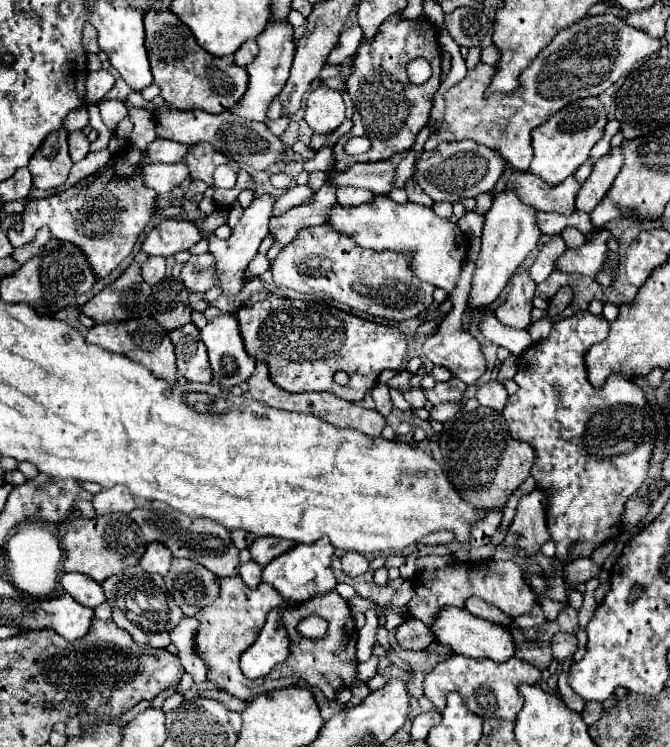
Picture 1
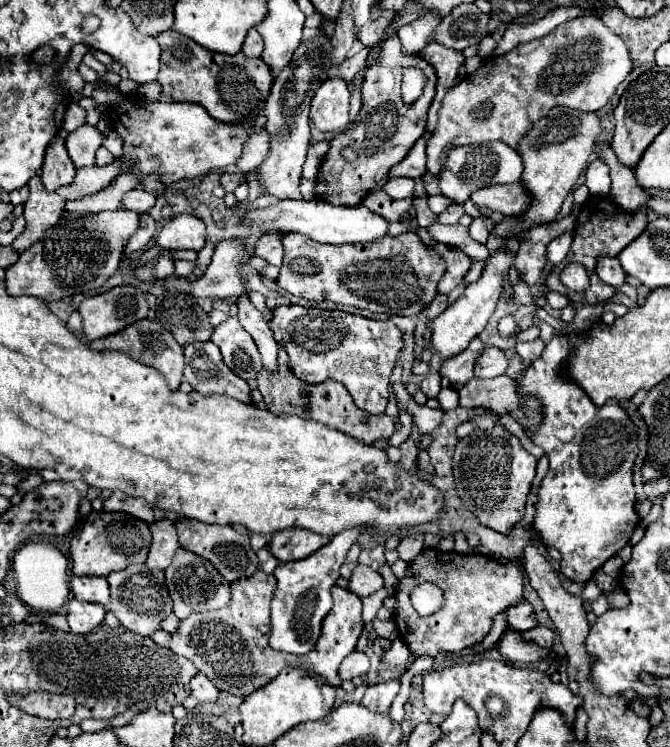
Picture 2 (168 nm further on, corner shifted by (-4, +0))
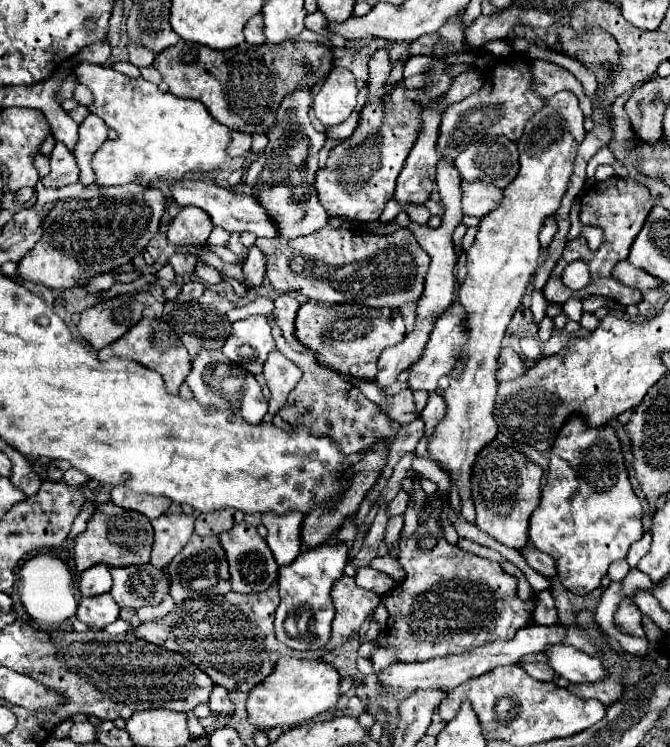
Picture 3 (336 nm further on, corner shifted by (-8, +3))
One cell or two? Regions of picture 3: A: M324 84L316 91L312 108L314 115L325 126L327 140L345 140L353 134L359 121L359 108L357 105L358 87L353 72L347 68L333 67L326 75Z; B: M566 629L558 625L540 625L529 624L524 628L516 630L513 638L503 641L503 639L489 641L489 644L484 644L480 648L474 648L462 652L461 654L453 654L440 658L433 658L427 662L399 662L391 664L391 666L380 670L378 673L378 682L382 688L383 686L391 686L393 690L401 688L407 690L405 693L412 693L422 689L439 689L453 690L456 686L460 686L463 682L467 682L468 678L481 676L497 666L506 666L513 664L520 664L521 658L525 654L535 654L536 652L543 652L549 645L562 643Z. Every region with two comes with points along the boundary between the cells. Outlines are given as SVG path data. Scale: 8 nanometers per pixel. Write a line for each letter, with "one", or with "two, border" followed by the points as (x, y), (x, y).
A: two, border (354, 108), (344, 121), (327, 129)
B: one

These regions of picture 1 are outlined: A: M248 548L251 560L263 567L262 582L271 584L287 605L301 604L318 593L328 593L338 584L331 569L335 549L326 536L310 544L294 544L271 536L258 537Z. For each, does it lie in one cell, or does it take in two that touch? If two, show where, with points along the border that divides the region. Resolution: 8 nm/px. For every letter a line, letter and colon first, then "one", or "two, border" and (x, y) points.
A: two, border (294, 546), (275, 556), (263, 567)

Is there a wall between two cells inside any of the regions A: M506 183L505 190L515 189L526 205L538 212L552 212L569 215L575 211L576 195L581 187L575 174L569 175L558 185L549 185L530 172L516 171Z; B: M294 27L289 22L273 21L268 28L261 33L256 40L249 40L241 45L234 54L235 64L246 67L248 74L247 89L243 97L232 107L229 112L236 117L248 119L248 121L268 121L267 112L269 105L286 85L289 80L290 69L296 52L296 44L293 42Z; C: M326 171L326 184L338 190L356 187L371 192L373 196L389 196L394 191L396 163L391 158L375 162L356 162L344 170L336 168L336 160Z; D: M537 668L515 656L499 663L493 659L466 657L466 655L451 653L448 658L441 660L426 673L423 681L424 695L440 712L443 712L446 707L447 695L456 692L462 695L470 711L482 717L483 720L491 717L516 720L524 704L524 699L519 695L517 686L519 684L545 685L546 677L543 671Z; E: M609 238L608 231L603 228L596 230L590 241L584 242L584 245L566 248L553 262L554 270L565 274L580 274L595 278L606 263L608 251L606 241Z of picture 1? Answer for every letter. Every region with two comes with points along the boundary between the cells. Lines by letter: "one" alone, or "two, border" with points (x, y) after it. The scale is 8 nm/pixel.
A: one
B: two, border (256, 40), (258, 52), (254, 59), (245, 66)
C: one
D: one
E: one

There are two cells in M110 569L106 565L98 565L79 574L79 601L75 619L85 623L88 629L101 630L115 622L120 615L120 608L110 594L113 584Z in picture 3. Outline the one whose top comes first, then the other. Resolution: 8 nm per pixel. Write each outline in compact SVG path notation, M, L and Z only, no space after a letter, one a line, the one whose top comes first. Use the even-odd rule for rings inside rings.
M98 565L80 573L79 596L93 597L110 593L113 584L110 569L106 565Z
M110 593L93 596L79 596L75 619L85 623L88 629L101 630L119 617L120 608Z

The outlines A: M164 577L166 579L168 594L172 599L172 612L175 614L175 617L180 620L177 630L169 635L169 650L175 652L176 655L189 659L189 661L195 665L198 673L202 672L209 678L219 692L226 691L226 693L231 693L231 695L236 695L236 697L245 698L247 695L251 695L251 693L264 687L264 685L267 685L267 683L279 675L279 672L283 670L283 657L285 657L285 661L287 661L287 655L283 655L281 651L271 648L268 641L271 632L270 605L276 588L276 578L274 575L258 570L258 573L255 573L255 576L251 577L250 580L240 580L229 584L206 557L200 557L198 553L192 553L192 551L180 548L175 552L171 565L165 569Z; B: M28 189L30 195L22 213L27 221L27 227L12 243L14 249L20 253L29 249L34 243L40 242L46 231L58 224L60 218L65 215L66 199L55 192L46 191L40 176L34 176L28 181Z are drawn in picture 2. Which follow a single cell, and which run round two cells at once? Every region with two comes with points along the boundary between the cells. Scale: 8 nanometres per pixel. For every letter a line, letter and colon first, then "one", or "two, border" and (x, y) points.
A: two, border (230, 584), (229, 591), (231, 594), (229, 601), (223, 608), (193, 612), (180, 620)
B: one

